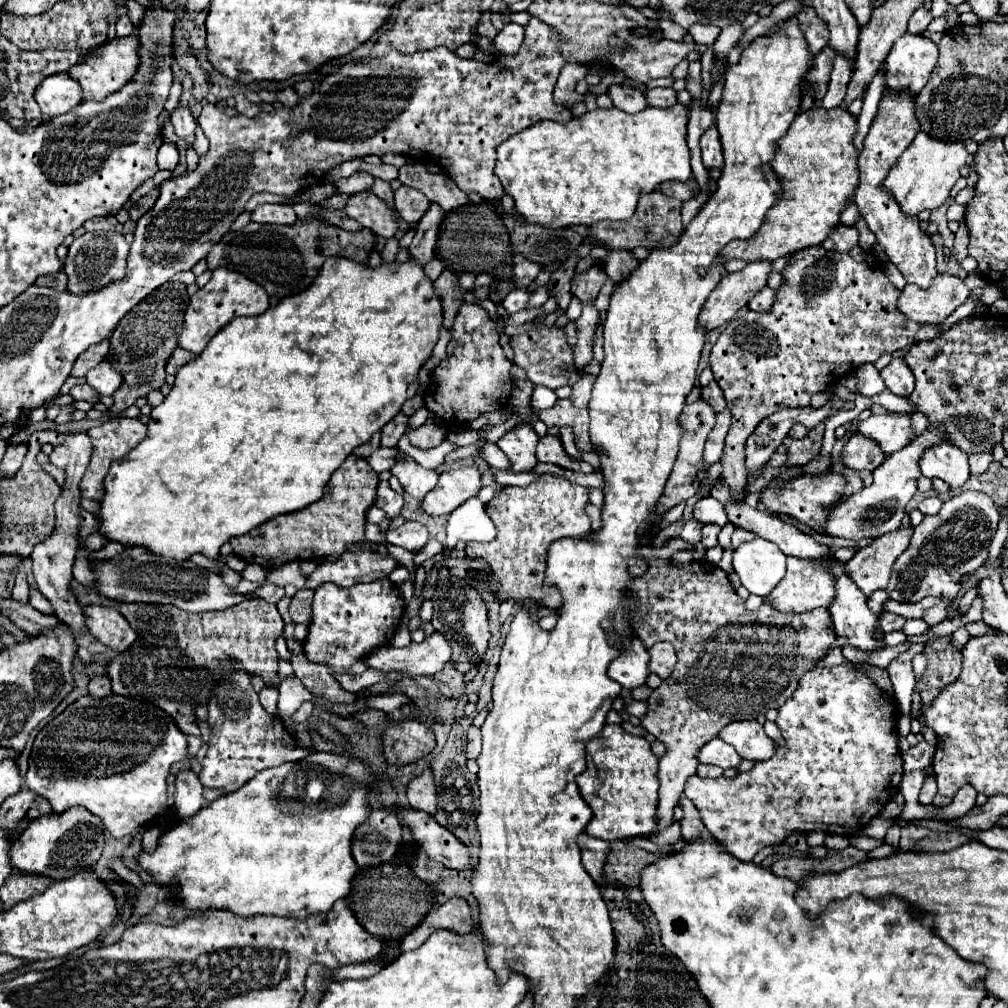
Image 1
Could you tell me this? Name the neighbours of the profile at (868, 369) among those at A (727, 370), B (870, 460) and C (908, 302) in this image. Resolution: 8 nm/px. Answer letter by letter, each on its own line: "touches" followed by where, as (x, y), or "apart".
A: touches (861, 365)
B: apart
C: apart

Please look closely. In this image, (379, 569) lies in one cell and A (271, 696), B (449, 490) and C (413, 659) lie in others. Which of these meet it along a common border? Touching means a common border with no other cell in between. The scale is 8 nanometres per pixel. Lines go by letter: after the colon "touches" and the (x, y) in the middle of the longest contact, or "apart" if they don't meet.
A: apart
B: apart
C: apart

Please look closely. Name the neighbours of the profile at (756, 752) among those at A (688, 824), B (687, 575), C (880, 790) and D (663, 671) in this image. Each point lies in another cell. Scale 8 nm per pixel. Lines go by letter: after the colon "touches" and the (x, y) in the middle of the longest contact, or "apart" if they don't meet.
A: apart
B: touches (735, 721)
C: touches (770, 757)
D: apart

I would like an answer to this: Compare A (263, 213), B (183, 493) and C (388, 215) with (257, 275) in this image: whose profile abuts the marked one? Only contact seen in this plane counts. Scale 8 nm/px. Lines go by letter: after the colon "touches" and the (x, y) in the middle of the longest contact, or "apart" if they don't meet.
A: touches (273, 223)
B: touches (320, 270)
C: touches (369, 229)

